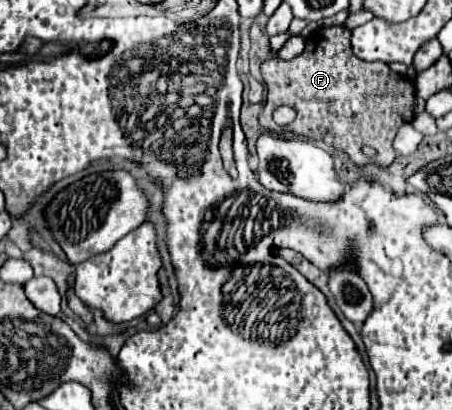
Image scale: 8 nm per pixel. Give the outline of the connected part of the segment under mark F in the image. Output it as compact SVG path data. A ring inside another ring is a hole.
M323 27L311 33L307 39L305 51L291 59L283 61L279 57L273 57L261 65L261 75L267 83L267 103L259 115L259 123L263 129L275 131L275 133L293 133L295 137L307 137L317 139L323 143L333 145L339 151L345 151L357 165L365 163L377 163L381 167L389 167L395 159L393 151L393 139L397 135L397 129L413 119L413 105L415 105L415 87L407 77L401 77L389 69L389 65L377 61L367 63L353 55L351 51L351 31L347 27ZM279 105L289 105L297 111L297 117L293 123L279 127L273 121L273 111ZM363 147L371 147L377 151L373 159L363 155Z

